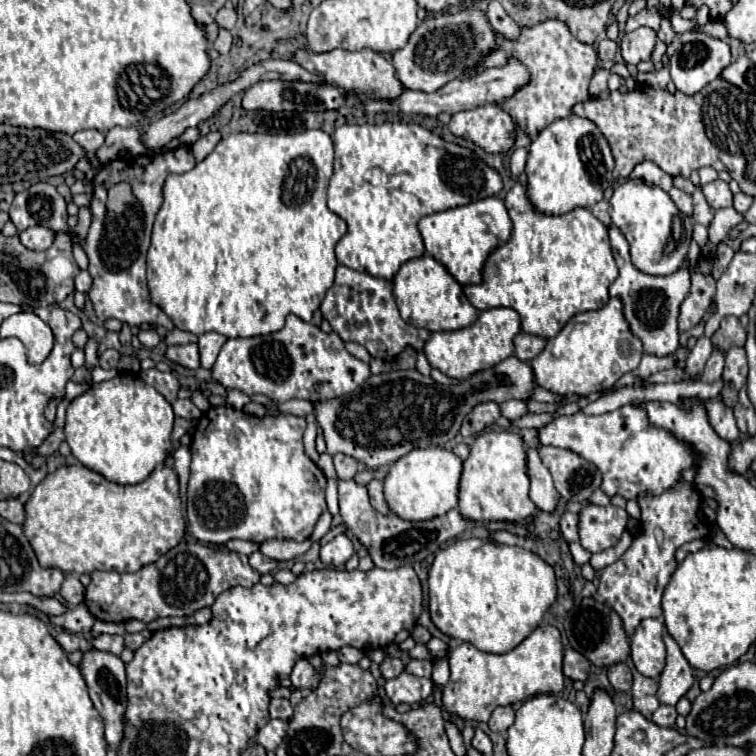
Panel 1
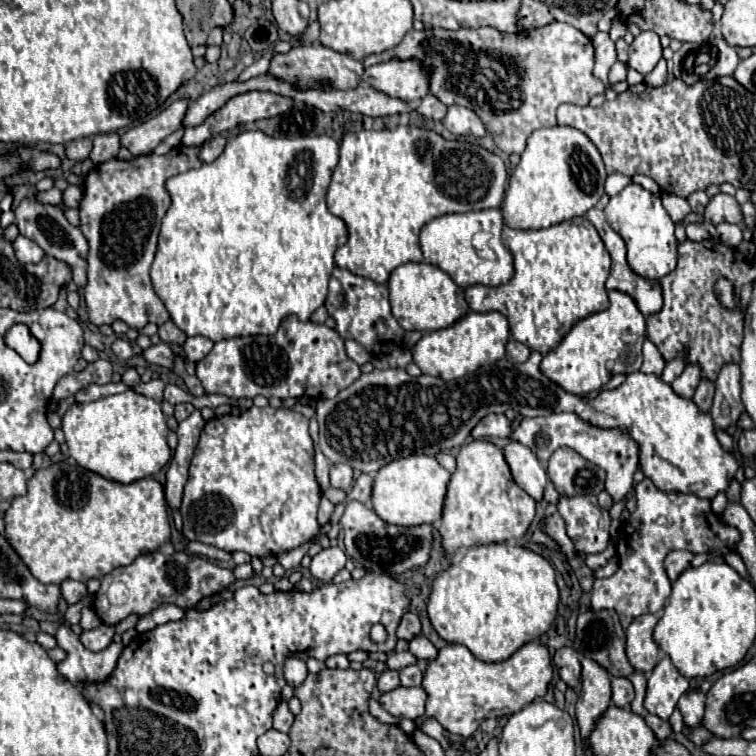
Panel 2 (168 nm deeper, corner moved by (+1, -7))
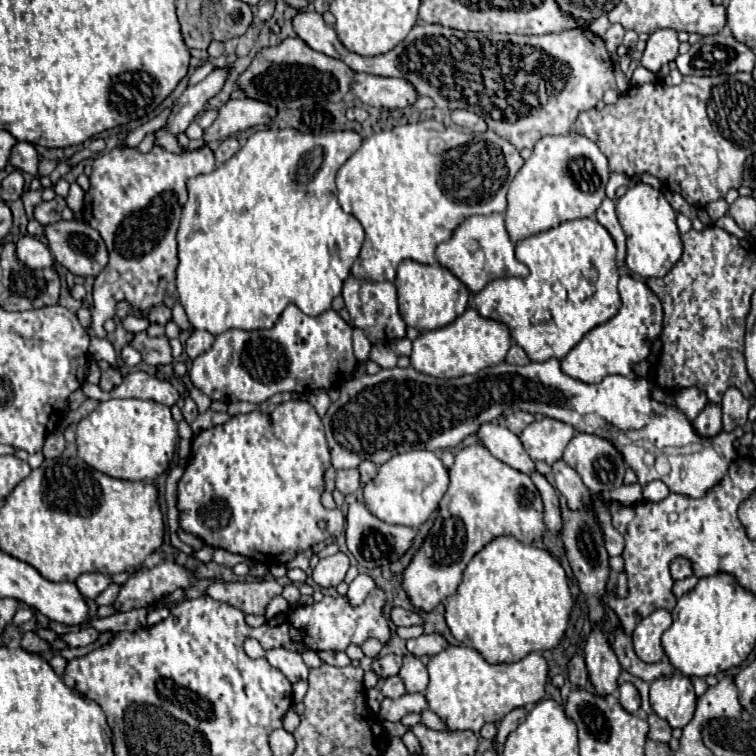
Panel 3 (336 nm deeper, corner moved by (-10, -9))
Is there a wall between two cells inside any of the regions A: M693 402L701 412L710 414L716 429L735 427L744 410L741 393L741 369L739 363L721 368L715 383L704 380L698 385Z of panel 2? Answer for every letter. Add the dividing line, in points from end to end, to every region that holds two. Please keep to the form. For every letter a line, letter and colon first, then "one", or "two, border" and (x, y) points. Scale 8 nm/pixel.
A: two, border (714, 383), (713, 399), (708, 412)

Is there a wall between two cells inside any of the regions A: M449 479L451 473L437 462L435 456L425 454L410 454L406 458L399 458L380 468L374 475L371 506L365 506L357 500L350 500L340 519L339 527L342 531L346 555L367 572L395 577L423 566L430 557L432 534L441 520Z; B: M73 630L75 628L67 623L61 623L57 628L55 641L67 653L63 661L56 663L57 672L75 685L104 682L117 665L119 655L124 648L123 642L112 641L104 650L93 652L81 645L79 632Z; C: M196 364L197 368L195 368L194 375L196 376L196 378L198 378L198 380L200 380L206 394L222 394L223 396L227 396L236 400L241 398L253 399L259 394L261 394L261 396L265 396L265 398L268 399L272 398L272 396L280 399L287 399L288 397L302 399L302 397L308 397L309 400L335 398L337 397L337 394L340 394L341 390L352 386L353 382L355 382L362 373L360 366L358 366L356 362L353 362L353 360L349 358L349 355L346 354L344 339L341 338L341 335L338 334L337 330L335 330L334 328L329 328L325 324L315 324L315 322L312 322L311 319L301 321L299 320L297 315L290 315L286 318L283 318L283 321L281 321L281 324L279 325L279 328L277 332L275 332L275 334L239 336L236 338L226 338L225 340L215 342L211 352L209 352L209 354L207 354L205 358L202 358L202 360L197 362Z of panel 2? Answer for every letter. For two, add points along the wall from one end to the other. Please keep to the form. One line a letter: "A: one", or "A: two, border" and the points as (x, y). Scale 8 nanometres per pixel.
A: two, border (371, 506), (384, 521), (390, 524), (412, 526), (429, 523), (434, 526)
B: one
C: one

